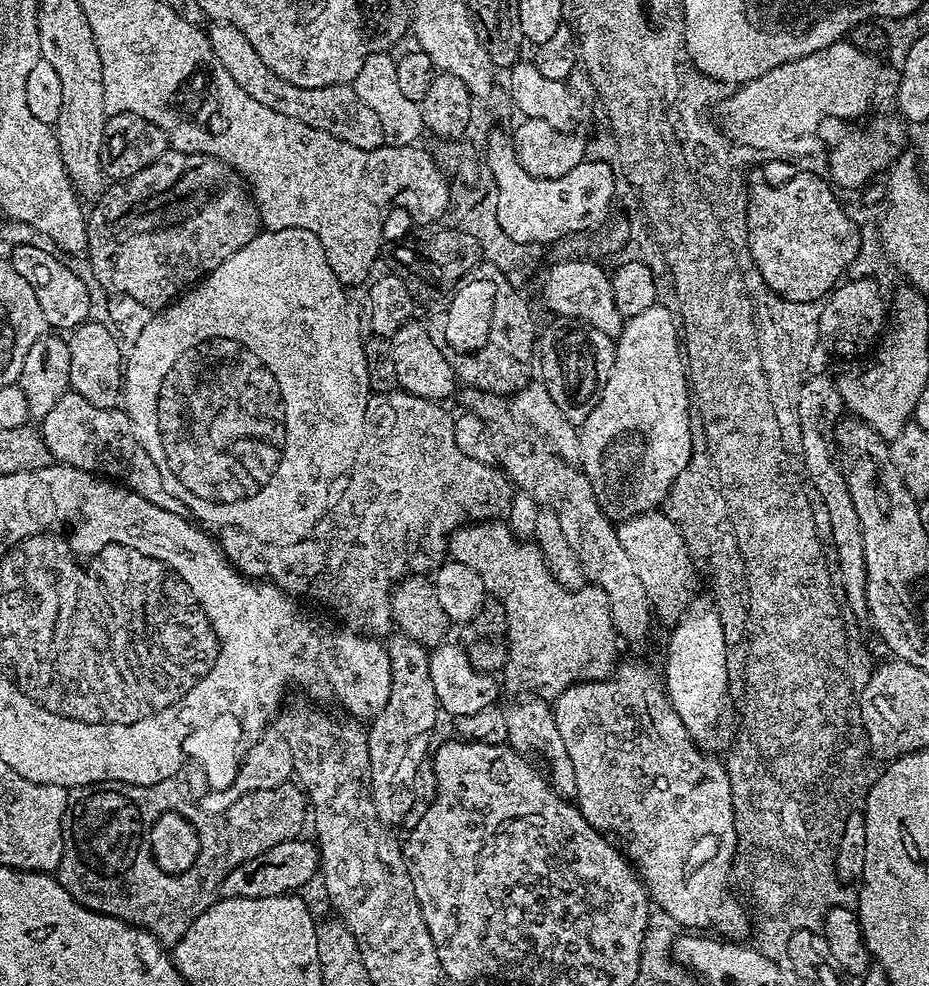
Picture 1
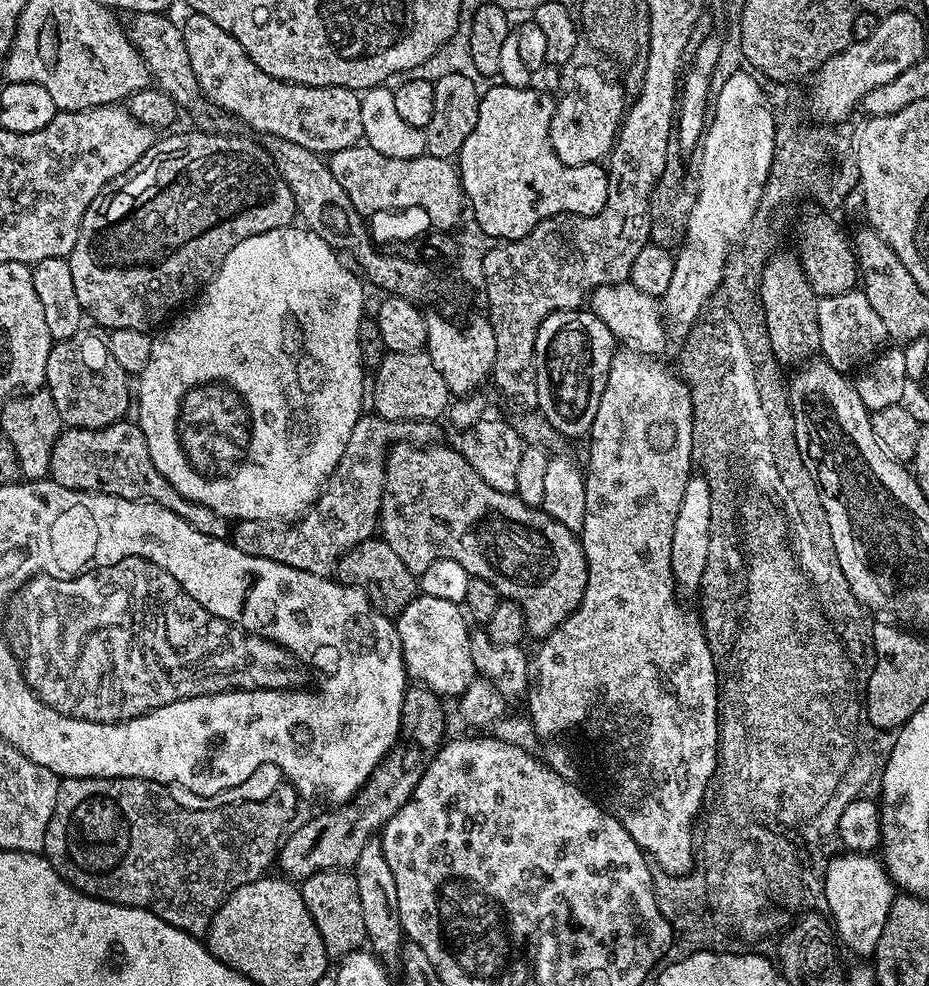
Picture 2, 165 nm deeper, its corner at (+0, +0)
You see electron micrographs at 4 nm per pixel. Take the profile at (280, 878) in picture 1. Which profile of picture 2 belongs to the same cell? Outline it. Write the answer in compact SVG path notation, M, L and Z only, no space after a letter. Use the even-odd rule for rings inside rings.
M413 683L411 686L404 689L404 701L402 702L402 714L400 715L400 738L397 740L396 745L391 748L390 751L384 756L384 759L380 761L380 765L370 774L370 778L361 786L360 791L348 801L347 804L342 804L333 807L332 812L324 812L321 816L316 816L313 820L305 822L301 828L293 827L291 831L283 837L282 843L279 847L278 853L278 868L280 868L285 877L293 882L302 882L310 874L315 872L321 872L322 870L338 870L339 868L345 870L355 869L358 858L362 855L362 850L366 850L366 842L370 842L373 838L383 829L386 822L390 822L390 818L394 818L394 814L398 814L398 810L402 810L402 806L406 806L406 802L410 798L410 794L414 794L414 786L418 786L418 782L422 782L422 774L426 774L426 766L430 766L430 762L434 762L434 758L438 754L438 750L446 742L446 735L444 736L444 704L445 701L441 697L437 696L435 692L425 688L422 684Z

